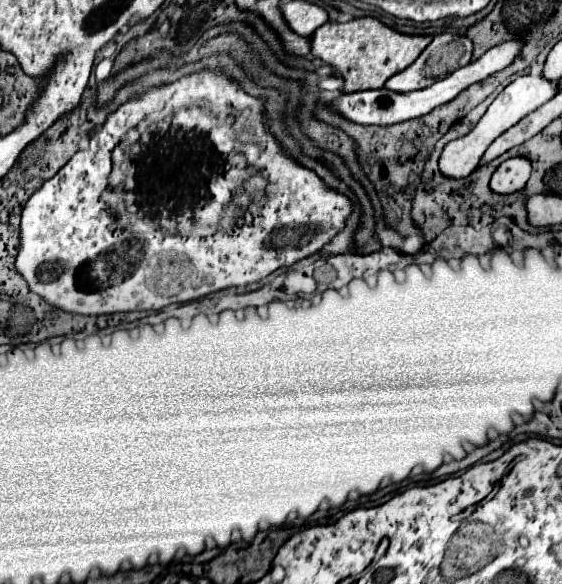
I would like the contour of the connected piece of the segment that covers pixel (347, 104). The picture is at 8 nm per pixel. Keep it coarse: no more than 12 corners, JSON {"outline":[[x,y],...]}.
{"outline":[[510,40],[414,92],[352,92],[332,106],[348,120],[390,126],[422,116],[504,70]]}

